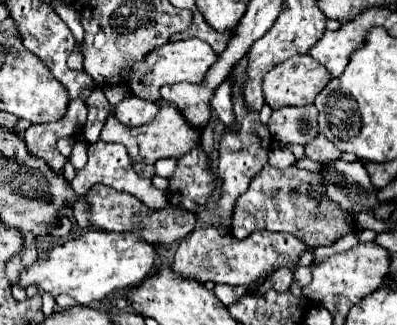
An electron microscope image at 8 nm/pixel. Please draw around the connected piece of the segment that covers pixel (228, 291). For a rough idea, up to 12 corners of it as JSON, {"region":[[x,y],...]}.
{"region":[[215,286],[215,296],[223,306],[235,304],[253,286]]}

